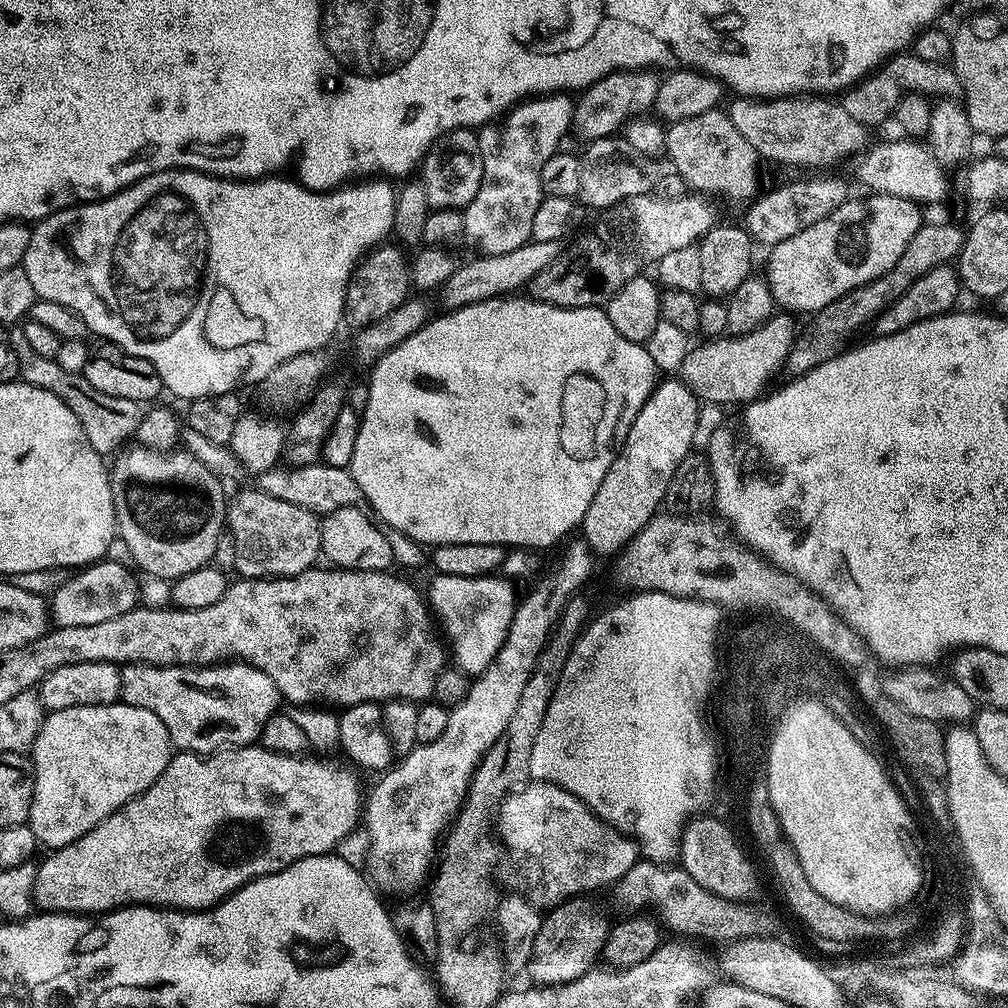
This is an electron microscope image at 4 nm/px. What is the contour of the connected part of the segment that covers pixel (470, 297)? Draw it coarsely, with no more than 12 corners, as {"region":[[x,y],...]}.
{"region":[[537,240],[461,263],[444,284],[444,308],[531,285],[558,255]]}

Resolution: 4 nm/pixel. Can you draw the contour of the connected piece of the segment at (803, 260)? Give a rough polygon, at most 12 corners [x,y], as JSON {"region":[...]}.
{"region":[[845,200],[771,245],[781,309],[821,312],[886,274],[921,205]]}

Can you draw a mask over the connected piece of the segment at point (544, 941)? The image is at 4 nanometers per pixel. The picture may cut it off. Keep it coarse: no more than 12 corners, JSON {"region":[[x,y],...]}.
{"region":[[587,895],[540,921],[526,972],[540,986],[582,978],[610,919]]}

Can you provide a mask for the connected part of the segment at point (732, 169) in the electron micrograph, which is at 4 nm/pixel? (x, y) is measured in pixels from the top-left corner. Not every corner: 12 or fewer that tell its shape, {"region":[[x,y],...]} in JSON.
{"region":[[727,111],[671,121],[693,193],[753,195],[758,157]]}

